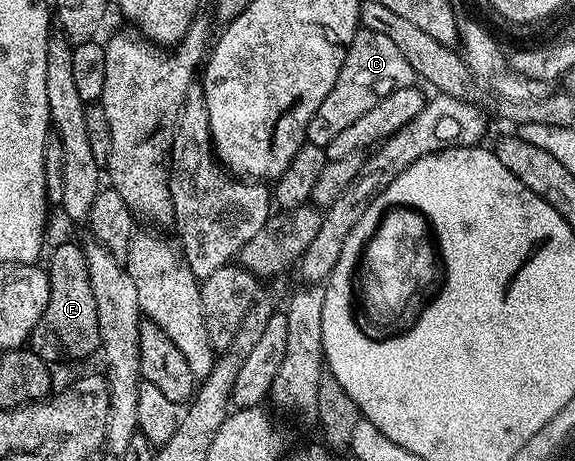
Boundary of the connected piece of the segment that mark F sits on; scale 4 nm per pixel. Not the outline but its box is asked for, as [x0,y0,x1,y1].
[29,241,100,363]

